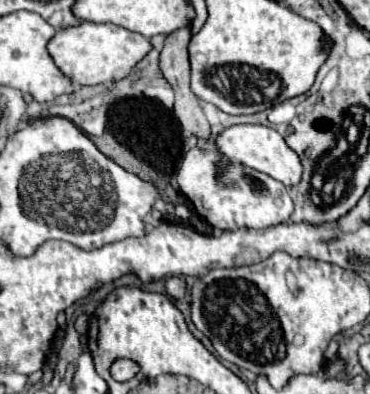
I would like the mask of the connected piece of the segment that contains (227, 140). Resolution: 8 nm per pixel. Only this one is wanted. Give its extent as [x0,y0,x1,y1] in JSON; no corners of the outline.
[216,125,302,187]

